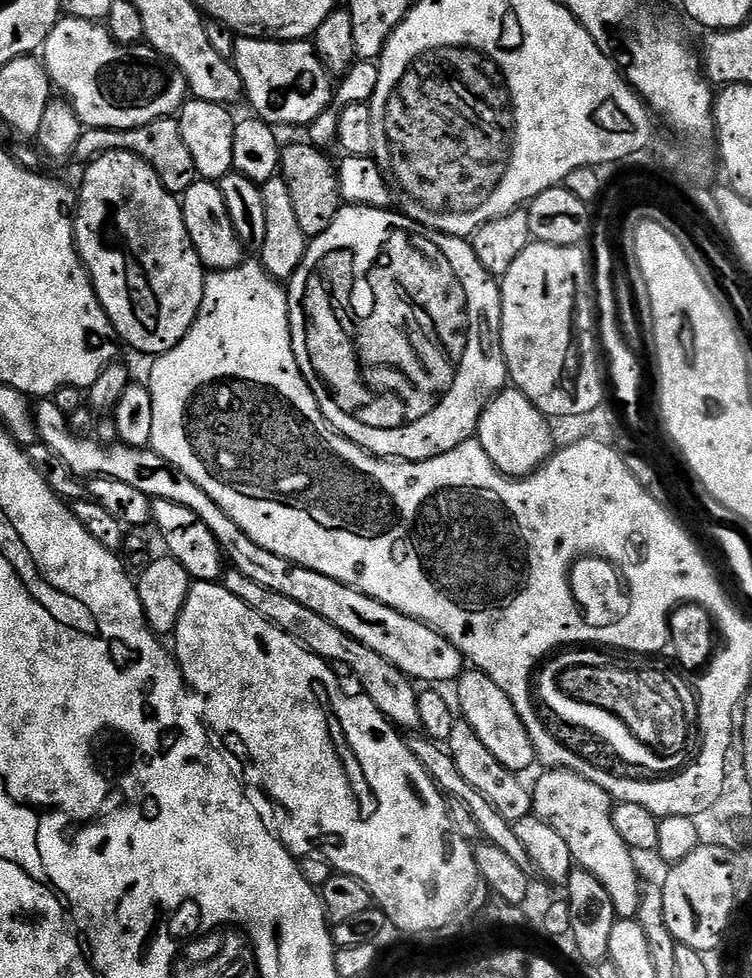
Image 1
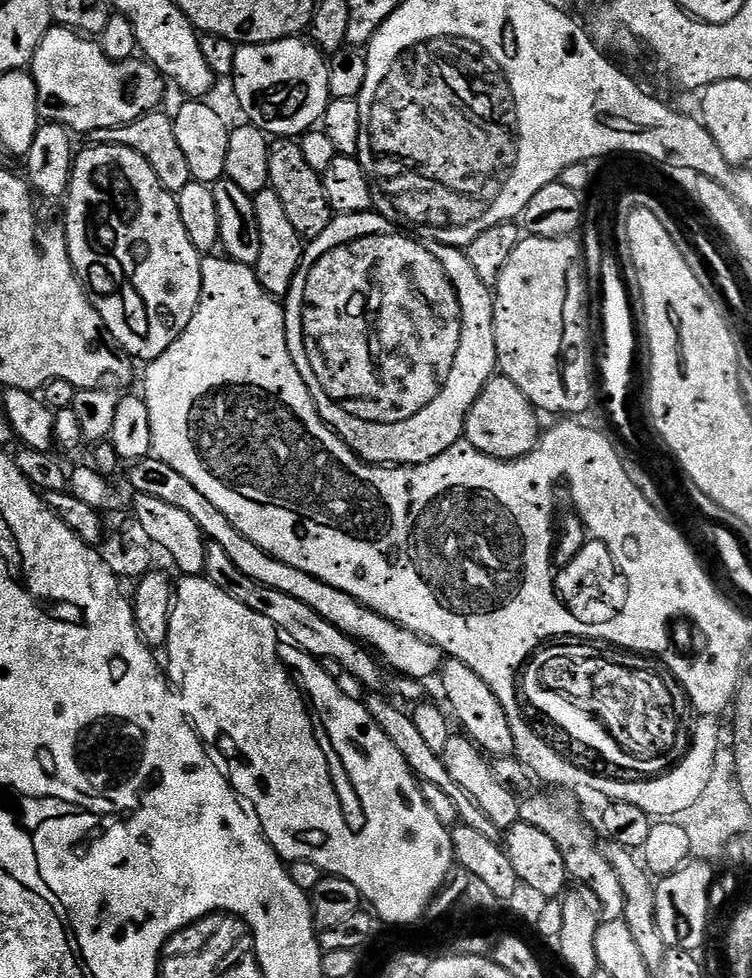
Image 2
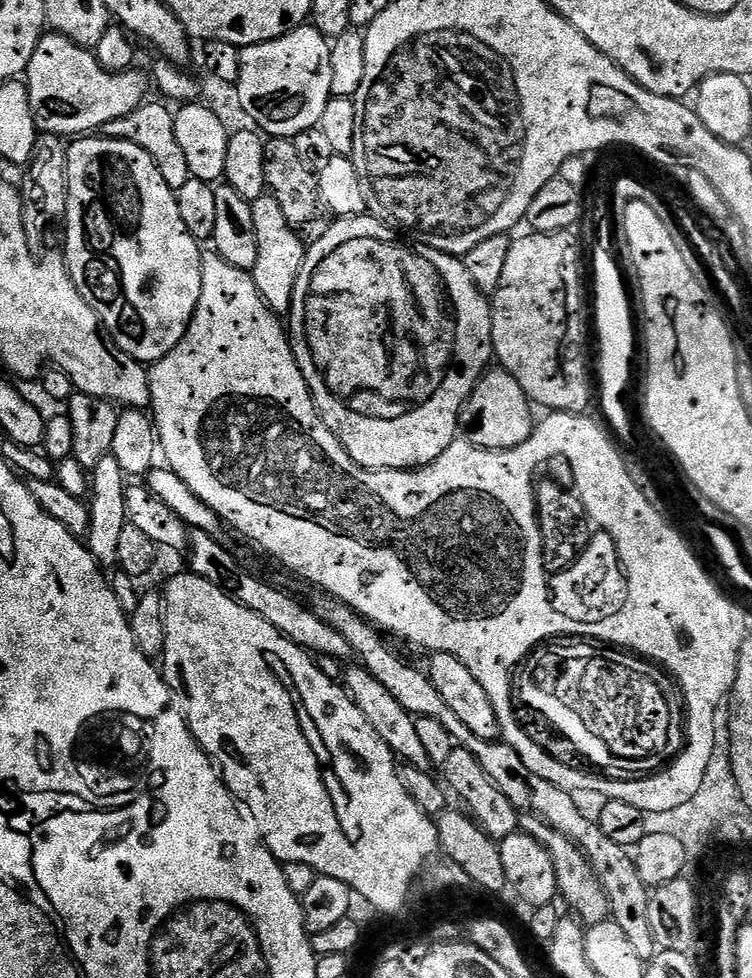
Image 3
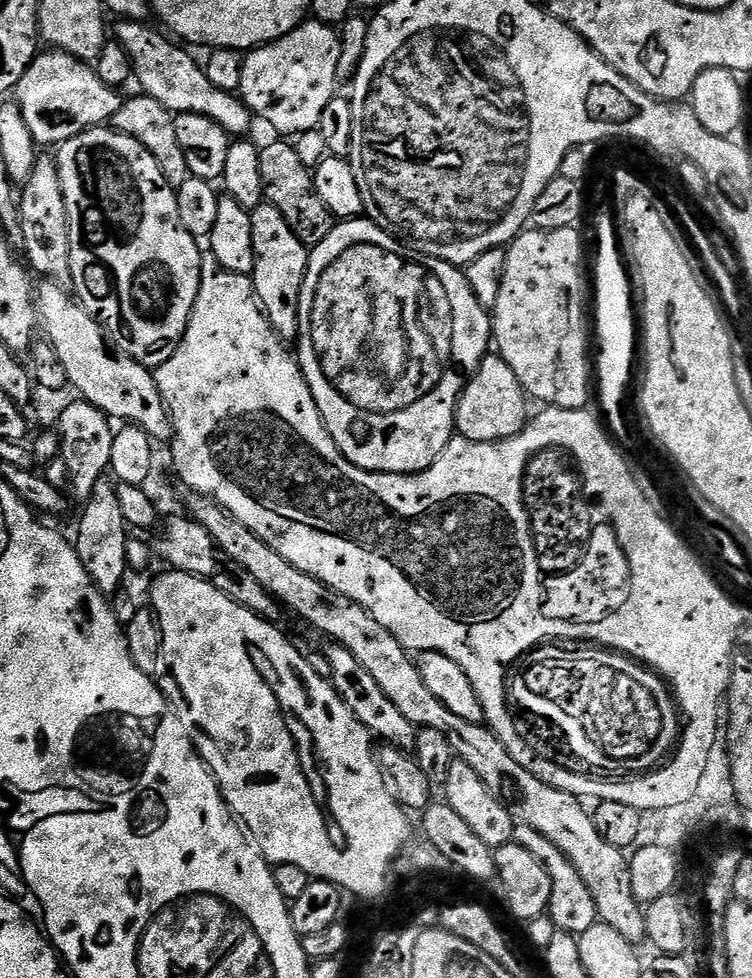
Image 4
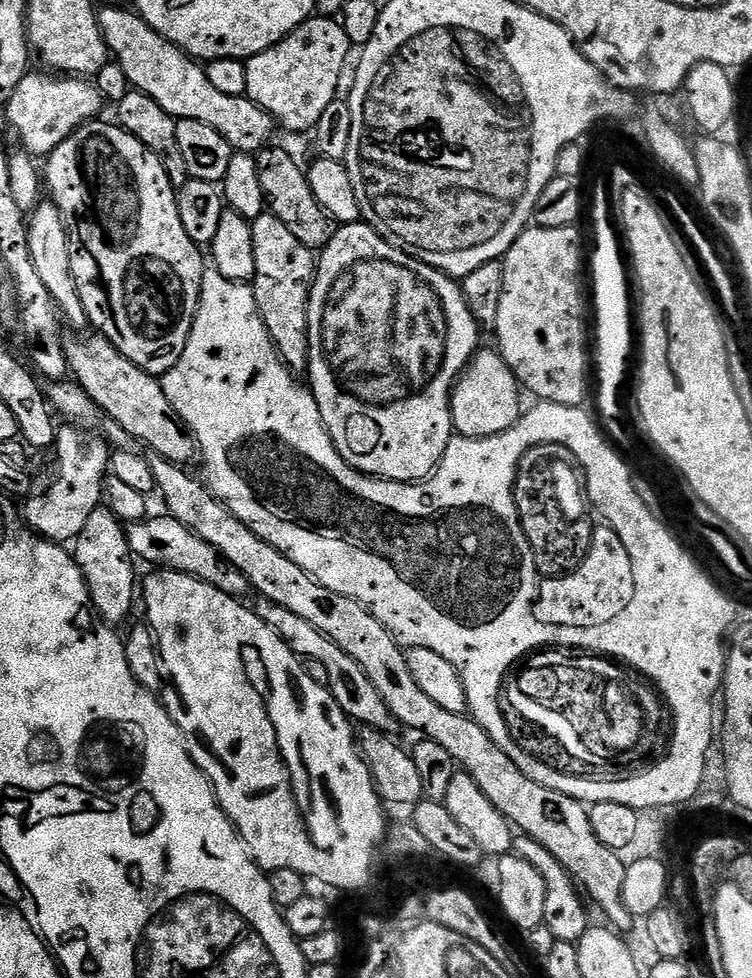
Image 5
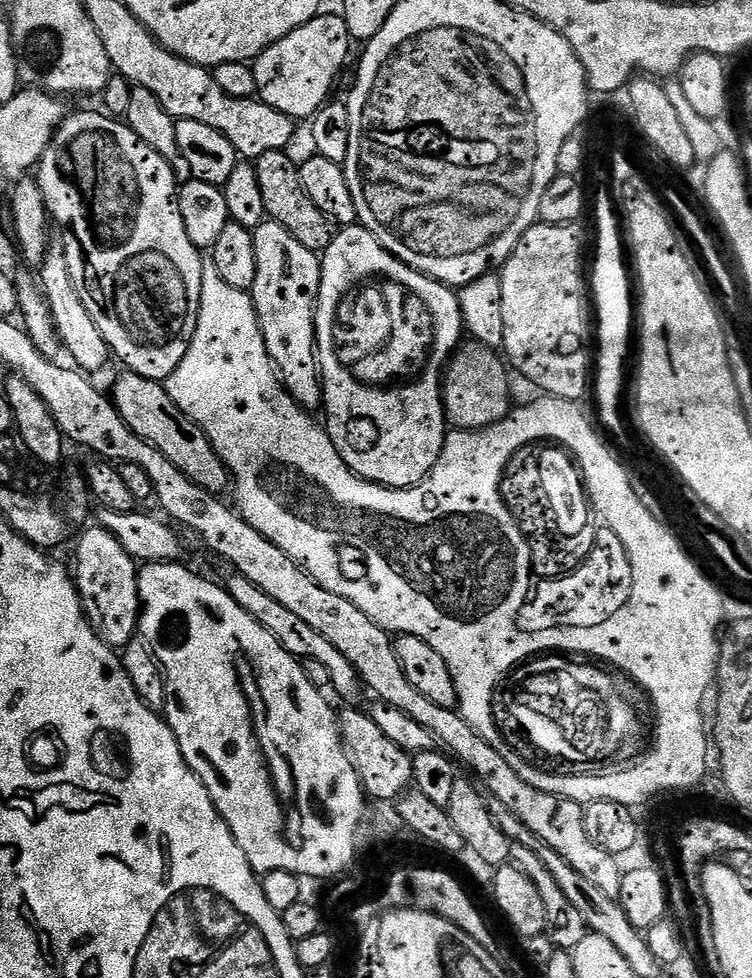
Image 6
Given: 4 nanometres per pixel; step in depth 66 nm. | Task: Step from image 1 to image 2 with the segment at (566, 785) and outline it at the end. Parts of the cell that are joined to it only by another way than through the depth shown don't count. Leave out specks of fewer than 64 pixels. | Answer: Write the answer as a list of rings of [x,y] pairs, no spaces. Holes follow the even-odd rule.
[[[544,790],[541,796],[525,799],[520,805],[520,818],[523,823],[538,826],[542,834],[554,838],[554,846],[562,850],[562,858],[568,867],[569,877],[581,885],[592,888],[599,900],[603,915],[608,918],[620,918],[624,915],[624,895],[620,879],[611,864],[604,858],[584,816],[580,813],[580,804],[575,795],[567,790]]]

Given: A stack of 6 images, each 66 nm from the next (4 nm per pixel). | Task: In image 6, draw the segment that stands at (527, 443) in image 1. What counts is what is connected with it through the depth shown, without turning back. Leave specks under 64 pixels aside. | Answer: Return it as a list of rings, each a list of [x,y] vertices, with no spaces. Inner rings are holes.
[[[475,342],[461,343],[448,361],[442,376],[445,421],[453,429],[471,430],[488,428],[507,418],[514,407],[508,374],[509,369],[499,351]]]

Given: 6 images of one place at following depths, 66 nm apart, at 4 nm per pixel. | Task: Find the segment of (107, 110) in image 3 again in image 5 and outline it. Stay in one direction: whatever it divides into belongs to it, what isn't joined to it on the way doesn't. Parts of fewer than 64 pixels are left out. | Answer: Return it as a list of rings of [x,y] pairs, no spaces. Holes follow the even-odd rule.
[[[29,71],[22,82],[18,82],[14,94],[8,99],[6,111],[8,124],[20,139],[19,147],[33,158],[46,158],[70,133],[101,115],[102,97],[95,83],[87,79],[39,71]]]

